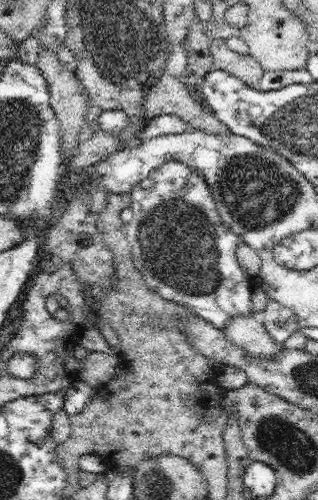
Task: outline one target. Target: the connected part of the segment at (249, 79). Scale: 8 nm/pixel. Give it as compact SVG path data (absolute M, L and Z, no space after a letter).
M215 38L211 40L213 68L220 69L240 78L247 86L254 88L258 84L264 70L250 54L244 55L234 52L225 44L226 39Z

